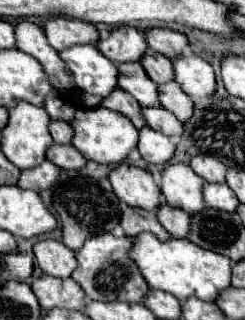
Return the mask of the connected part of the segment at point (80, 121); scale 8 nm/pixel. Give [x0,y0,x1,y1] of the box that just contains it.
[70,106,138,164]

